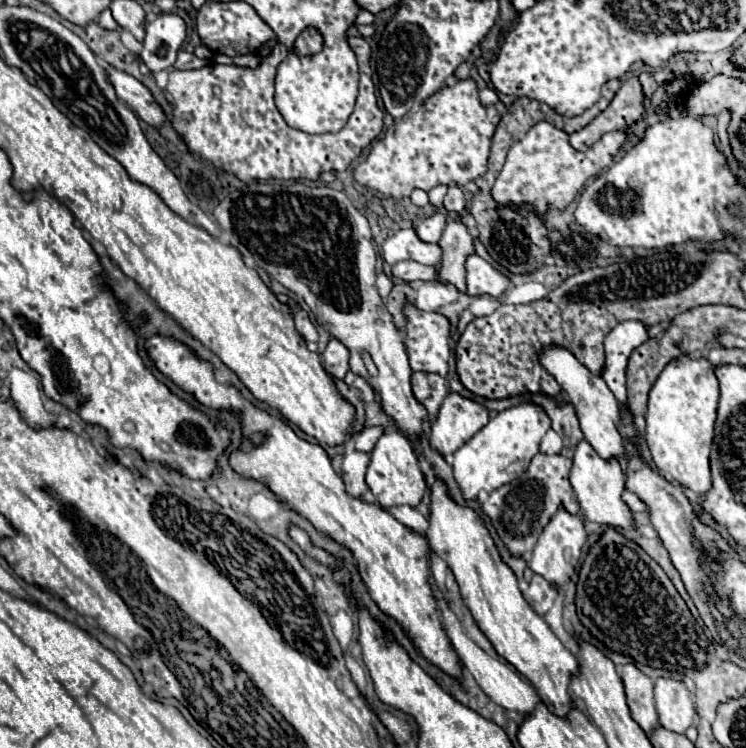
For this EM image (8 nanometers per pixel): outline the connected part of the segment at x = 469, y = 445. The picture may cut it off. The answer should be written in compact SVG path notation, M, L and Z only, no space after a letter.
M523 402L493 414L489 422L455 452L453 458L455 480L461 486L465 500L477 498L479 490L491 492L519 478L527 470L531 458L539 452L539 442L549 428L551 428L551 420L545 414L545 410L531 402Z

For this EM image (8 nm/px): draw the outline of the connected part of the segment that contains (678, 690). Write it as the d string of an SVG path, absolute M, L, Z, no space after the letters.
M673 678L655 680L655 708L659 722L671 732L685 732L695 718L695 704L683 682Z

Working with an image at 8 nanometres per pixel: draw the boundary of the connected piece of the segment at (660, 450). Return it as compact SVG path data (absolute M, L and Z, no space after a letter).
M679 356L671 360L651 388L645 412L647 446L657 470L703 498L705 492L711 490L709 452L715 436L719 402L719 382L713 368L715 366L705 358L691 360L689 356Z

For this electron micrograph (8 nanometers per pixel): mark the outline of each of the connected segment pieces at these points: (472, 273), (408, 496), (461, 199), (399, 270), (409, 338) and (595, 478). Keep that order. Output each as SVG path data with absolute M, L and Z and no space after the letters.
M473 254L467 258L467 294L469 296L501 296L509 288L509 278L493 268L487 260Z
M399 430L385 432L377 440L375 450L371 452L371 462L369 462L369 470L367 470L367 486L377 496L377 500L381 502L383 508L401 506L401 504L407 504L413 508L419 506L419 502L427 490L427 482L419 468L419 460L413 452L411 440L405 434L401 434Z
M453 185L448 187L443 204L447 208L447 212L461 214L466 207L466 199L463 192L456 185Z
M399 262L393 266L393 276L411 282L411 280L439 280L437 266L425 266L417 262Z
M405 302L403 314L405 314L405 320L407 320L405 322L405 348L407 348L407 354L409 354L411 368L423 370L423 372L435 372L439 376L447 376L447 370L449 370L447 362L449 362L449 356L451 356L448 319L435 312L421 312L409 302Z
M581 440L575 446L575 456L573 456L573 468L571 468L571 486L577 494L579 506L583 510L583 516L591 522L597 524L609 524L609 526L619 526L619 528L631 528L635 526L631 518L629 506L621 500L621 492L625 490L625 474L619 466L617 458L601 458L587 440Z

